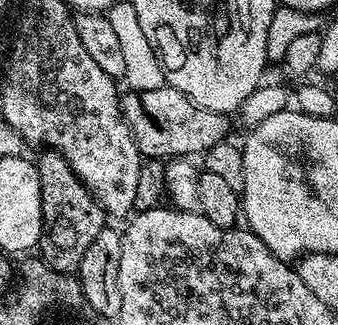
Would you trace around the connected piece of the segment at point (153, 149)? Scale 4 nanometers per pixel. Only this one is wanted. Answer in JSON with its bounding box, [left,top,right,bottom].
[121,88,231,158]

